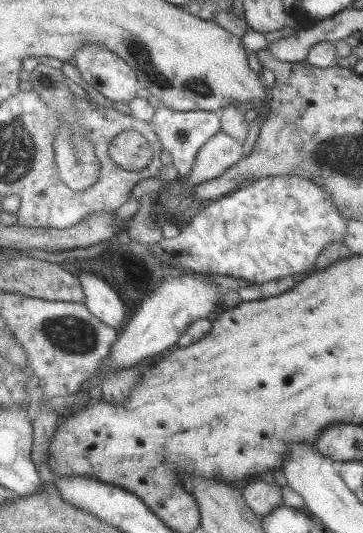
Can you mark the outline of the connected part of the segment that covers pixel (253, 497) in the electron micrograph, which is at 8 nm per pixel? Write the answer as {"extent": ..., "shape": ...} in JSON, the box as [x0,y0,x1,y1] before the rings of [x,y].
{"extent":[242,480,283,516],"shape":[[[262,480],[252,481],[244,486],[242,497],[245,504],[258,516],[268,515],[273,509],[283,505],[278,484]]]}

